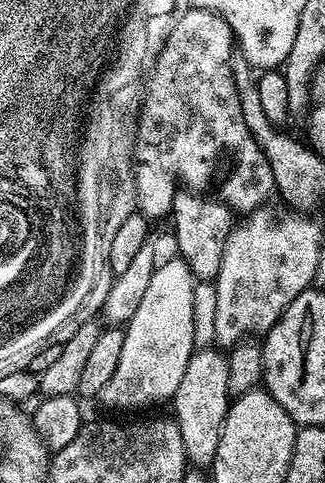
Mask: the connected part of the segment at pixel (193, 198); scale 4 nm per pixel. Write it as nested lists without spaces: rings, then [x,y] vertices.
[[[179,191],[173,197],[171,222],[173,233],[177,236],[176,252],[188,262],[197,281],[213,281],[219,271],[219,263],[223,263],[223,247],[227,243],[227,235],[235,224],[234,210],[216,196],[204,197],[201,191]]]

